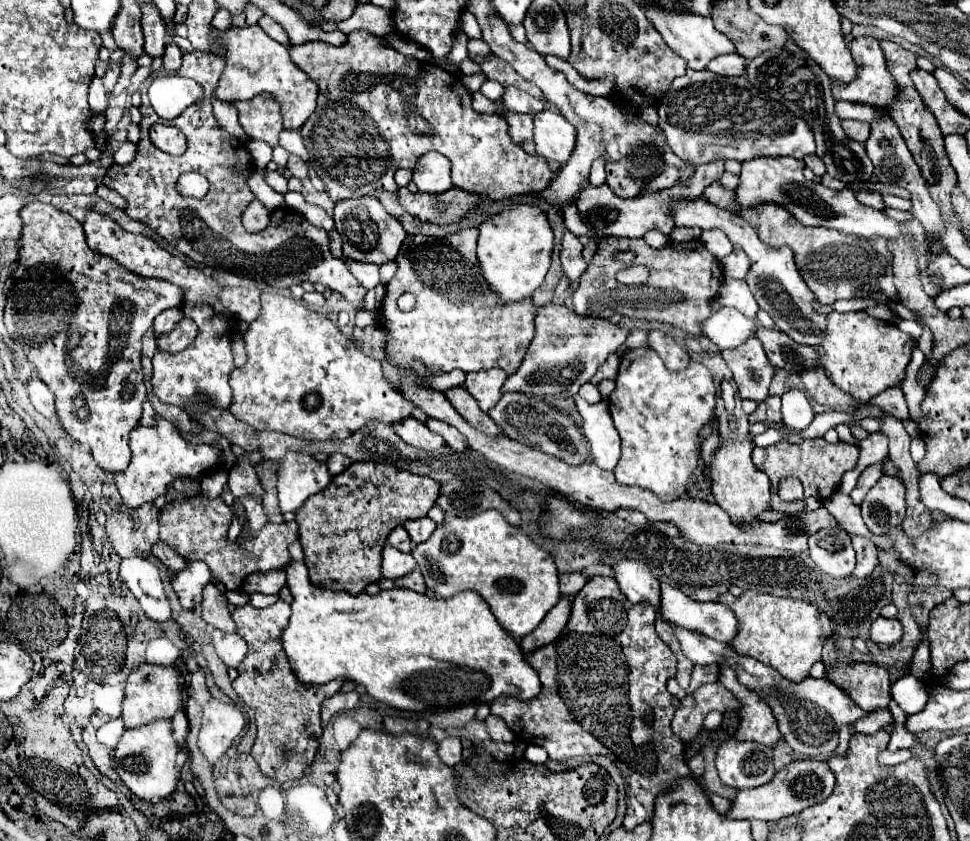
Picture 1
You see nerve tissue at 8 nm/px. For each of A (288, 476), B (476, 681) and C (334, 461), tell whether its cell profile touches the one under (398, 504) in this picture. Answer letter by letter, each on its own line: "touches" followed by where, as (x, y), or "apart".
A: touches (314, 493)
B: touches (325, 587)
C: touches (342, 471)

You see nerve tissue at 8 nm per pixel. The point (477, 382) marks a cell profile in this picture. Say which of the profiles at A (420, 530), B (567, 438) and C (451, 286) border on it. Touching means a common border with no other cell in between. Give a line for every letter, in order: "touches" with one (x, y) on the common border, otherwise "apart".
A: apart
B: touches (495, 403)
C: touches (489, 368)

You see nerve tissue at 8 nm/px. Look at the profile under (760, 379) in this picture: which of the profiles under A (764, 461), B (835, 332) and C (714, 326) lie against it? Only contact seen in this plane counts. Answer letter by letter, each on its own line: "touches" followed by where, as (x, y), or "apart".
A: apart
B: apart
C: touches (739, 345)

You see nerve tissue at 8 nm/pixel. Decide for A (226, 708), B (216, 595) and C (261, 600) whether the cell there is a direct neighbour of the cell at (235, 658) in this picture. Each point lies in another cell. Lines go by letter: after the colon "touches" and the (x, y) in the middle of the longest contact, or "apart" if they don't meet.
A: apart
B: touches (222, 630)
C: apart

